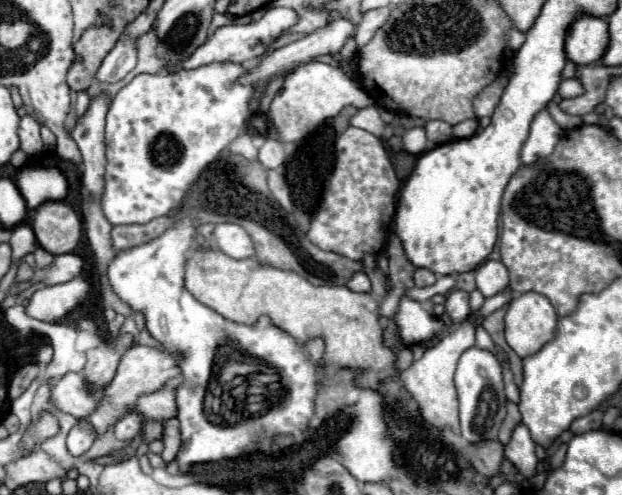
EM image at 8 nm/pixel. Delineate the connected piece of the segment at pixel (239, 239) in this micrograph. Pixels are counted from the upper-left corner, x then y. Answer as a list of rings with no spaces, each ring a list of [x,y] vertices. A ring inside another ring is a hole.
[[[216,224],[212,236],[214,236],[216,248],[222,250],[230,258],[242,260],[242,258],[250,258],[254,254],[250,236],[238,224]]]

